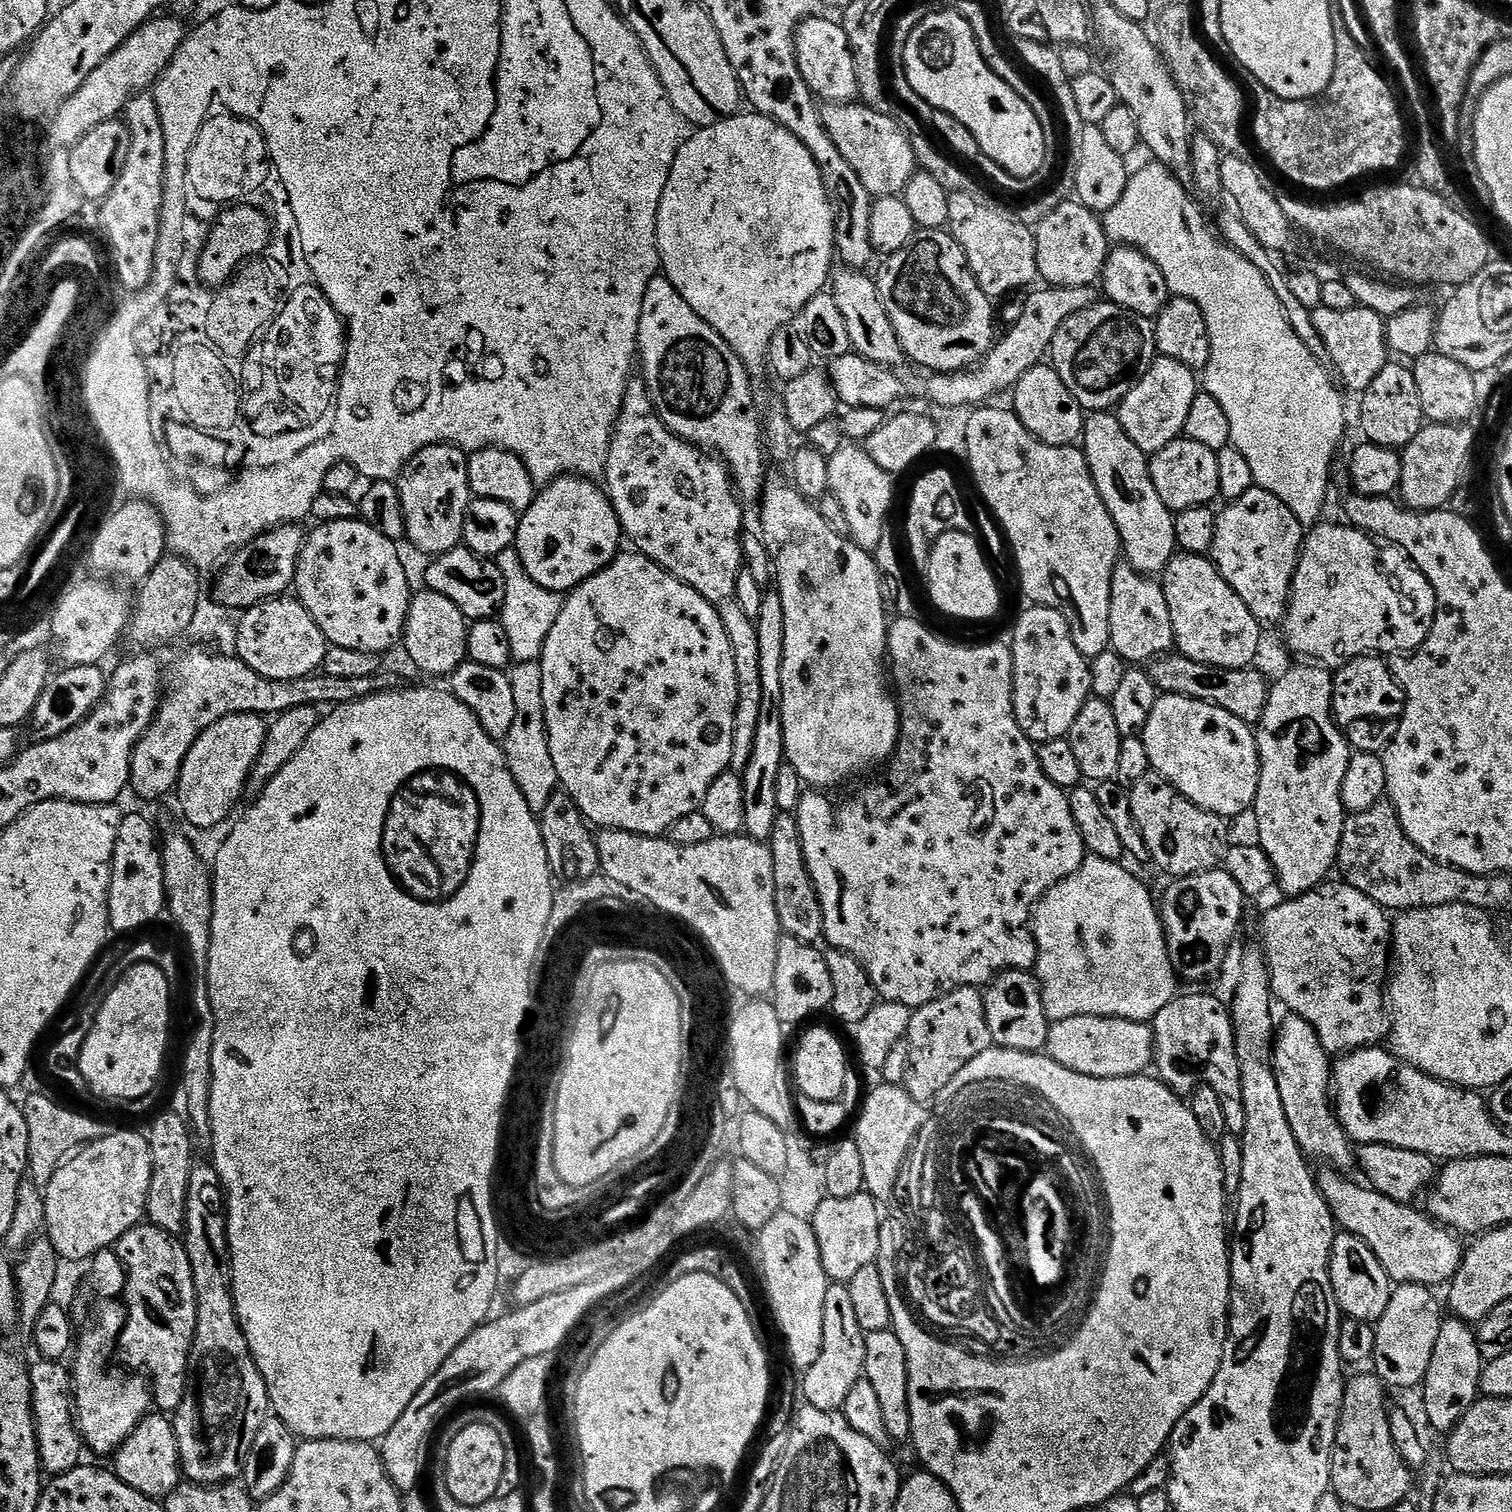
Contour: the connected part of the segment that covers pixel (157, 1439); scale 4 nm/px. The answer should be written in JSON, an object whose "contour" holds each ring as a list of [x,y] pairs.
{"contour":[[[149,1414],[114,1453],[116,1477],[142,1494],[163,1498],[182,1483],[180,1455],[173,1421],[164,1414]]]}

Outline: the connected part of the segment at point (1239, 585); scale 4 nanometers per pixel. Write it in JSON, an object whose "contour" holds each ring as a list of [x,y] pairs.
{"contour":[[[1253,487],[1242,494],[1242,498],[1231,501],[1225,512],[1221,511],[1216,518],[1216,530],[1214,532],[1214,546],[1210,553],[1210,559],[1216,569],[1230,582],[1230,586],[1246,602],[1250,614],[1259,620],[1261,625],[1279,625],[1284,615],[1288,612],[1288,599],[1292,596],[1292,579],[1296,573],[1296,567],[1300,561],[1300,550],[1304,547],[1306,535],[1305,525],[1294,518],[1290,506],[1282,502],[1270,490],[1262,490]]]}

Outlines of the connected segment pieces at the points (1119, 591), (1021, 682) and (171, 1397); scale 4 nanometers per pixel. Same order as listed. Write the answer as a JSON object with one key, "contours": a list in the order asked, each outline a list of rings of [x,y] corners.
{"contours":[[[[1120,562],[1110,582],[1110,648],[1132,666],[1144,666],[1169,655],[1176,642],[1164,585],[1152,580],[1155,579],[1151,575],[1134,570],[1127,562]]],[[[1028,606],[1012,628],[1014,662],[1014,710],[1032,743],[1039,746],[1051,740],[1063,740],[1074,726],[1074,718],[1092,696],[1089,661],[1074,646],[1066,618],[1053,608]]],[[[141,1222],[126,1234],[122,1234],[122,1238],[114,1246],[114,1251],[127,1268],[122,1301],[128,1308],[128,1320],[120,1332],[119,1355],[124,1355],[125,1362],[129,1364],[127,1367],[133,1373],[144,1373],[150,1377],[150,1391],[155,1407],[164,1414],[175,1413],[182,1398],[188,1393],[188,1359],[198,1322],[194,1270],[190,1268],[188,1251],[177,1237],[157,1228],[151,1222]]]]}

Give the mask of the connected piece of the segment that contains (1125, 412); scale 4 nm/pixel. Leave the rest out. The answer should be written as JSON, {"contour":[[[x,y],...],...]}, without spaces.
{"contour":[[[1157,355],[1154,363],[1146,370],[1146,374],[1126,394],[1126,398],[1118,405],[1118,415],[1126,434],[1130,434],[1130,439],[1134,441],[1134,446],[1141,448],[1146,454],[1155,454],[1170,442],[1181,439],[1186,418],[1190,415],[1190,406],[1194,403],[1198,391],[1198,376],[1193,369],[1182,366],[1182,362],[1174,362],[1174,358],[1166,358]]]}

